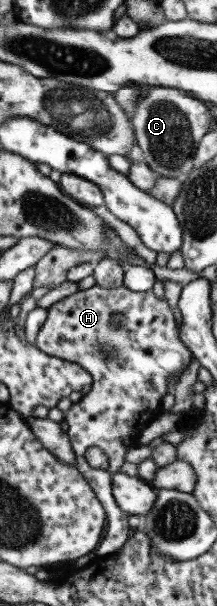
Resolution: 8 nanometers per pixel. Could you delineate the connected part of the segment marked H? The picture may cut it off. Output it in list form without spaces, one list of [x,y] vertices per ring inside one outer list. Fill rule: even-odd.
[[[99,285],[92,286],[89,289],[85,290],[77,290],[72,295],[69,295],[62,300],[59,300],[51,307],[48,308],[48,316],[45,320],[45,323],[41,326],[39,333],[37,334],[36,340],[34,341],[34,345],[39,351],[46,353],[51,357],[57,357],[59,359],[70,361],[74,364],[79,364],[83,369],[86,369],[92,377],[92,385],[91,390],[83,397],[78,403],[73,403],[71,408],[69,409],[67,415],[64,416],[64,421],[69,425],[67,429],[67,434],[70,437],[70,443],[75,453],[75,462],[77,462],[77,468],[81,472],[81,475],[89,482],[89,485],[93,488],[95,492],[96,498],[103,504],[104,511],[106,513],[106,529],[104,530],[104,536],[101,538],[100,544],[96,547],[95,553],[97,556],[108,556],[109,554],[114,554],[118,550],[120,550],[125,542],[130,538],[133,530],[129,527],[128,524],[128,515],[122,511],[122,509],[117,505],[115,501],[114,495],[112,494],[112,477],[114,473],[117,473],[121,470],[121,467],[126,463],[125,455],[127,455],[129,449],[135,448],[139,445],[140,435],[143,430],[145,430],[155,419],[159,418],[162,409],[162,399],[163,397],[171,392],[169,389],[169,377],[177,377],[177,374],[183,376],[188,373],[188,368],[190,365],[190,361],[193,359],[192,351],[180,340],[180,336],[177,330],[177,322],[175,322],[175,317],[173,316],[173,312],[171,308],[169,308],[169,304],[167,304],[166,299],[157,298],[155,294],[153,294],[153,290],[149,290],[146,292],[142,291],[133,291],[132,289],[127,289],[125,286],[114,287],[113,289],[107,289],[106,287],[101,287]],[[119,312],[124,315],[124,321],[120,321],[120,323],[112,323],[112,317]],[[90,447],[98,447],[101,449],[108,458],[109,468],[107,471],[103,471],[101,469],[94,469],[89,466],[85,458],[85,453]]]

